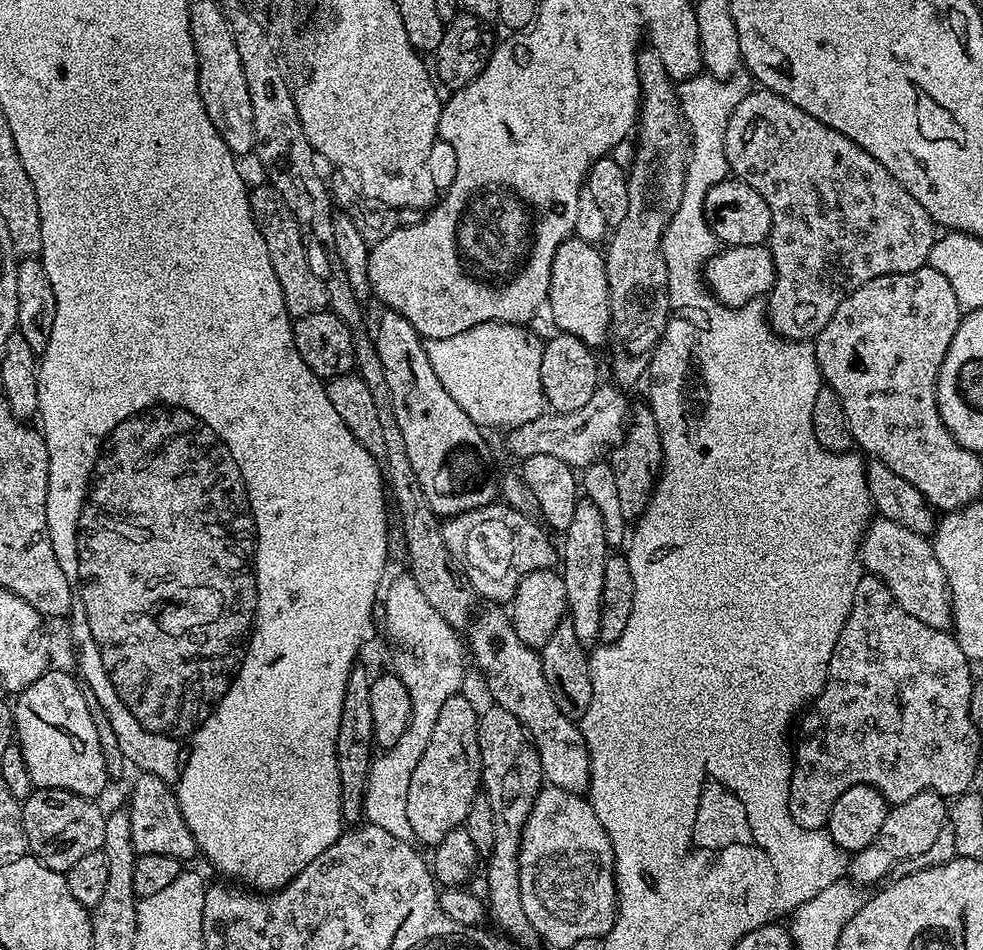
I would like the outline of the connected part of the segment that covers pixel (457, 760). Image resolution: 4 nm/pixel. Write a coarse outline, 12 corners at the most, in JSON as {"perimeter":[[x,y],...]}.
{"perimeter":[[451,696],[410,777],[406,814],[429,846],[481,791],[480,717]]}

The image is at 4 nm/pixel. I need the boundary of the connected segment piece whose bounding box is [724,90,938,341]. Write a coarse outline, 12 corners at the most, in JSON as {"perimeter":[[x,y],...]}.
{"perimeter":[[788,97],[730,114],[770,206],[779,336],[927,265],[938,232],[862,146]]}

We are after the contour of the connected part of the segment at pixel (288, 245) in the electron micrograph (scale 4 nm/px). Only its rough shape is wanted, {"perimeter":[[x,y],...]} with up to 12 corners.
{"perimeter":[[275,188],[251,189],[289,316],[328,308],[296,216]]}

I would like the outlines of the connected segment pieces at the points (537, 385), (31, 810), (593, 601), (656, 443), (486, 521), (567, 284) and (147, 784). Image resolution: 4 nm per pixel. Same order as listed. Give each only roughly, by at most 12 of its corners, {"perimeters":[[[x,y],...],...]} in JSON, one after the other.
{"perimeters":[[[482,322],[427,341],[475,424],[545,415],[541,337]],[[36,788],[22,802],[31,855],[67,873],[101,851],[95,799]],[[577,499],[562,533],[567,619],[600,640],[610,549],[598,506]],[[633,403],[610,453],[622,514],[638,518],[660,475],[652,408]],[[476,508],[441,523],[477,597],[514,598],[558,548],[531,515]],[[573,234],[550,266],[546,308],[589,348],[609,343],[604,252]],[[140,772],[126,811],[134,850],[187,862],[198,849],[176,795]]]}

